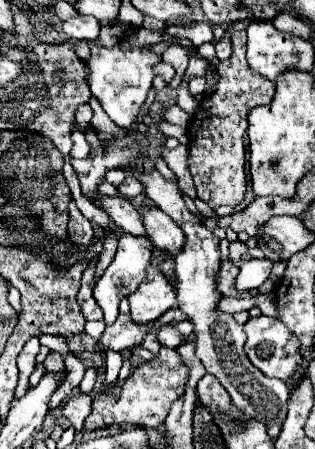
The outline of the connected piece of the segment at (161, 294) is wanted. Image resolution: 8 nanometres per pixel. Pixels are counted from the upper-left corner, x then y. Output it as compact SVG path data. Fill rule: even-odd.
M150 264L148 278L136 292L128 294L128 302L132 320L136 324L148 324L176 306L176 290L168 280L164 280L164 276L160 276L156 264Z

